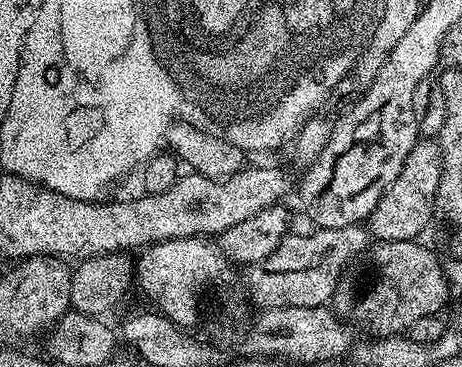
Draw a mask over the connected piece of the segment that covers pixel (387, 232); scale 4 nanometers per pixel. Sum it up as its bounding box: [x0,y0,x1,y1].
[366,138,442,241]

